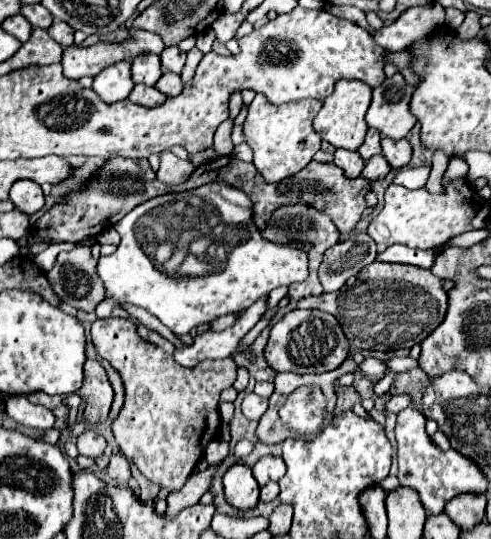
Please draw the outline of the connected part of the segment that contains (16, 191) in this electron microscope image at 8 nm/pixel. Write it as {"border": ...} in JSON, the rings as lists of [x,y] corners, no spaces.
{"border":[[[16,181],[10,189],[10,199],[12,203],[16,205],[18,211],[26,213],[26,215],[32,215],[36,211],[40,211],[44,207],[44,193],[40,189],[38,183],[32,183],[32,181]]]}

